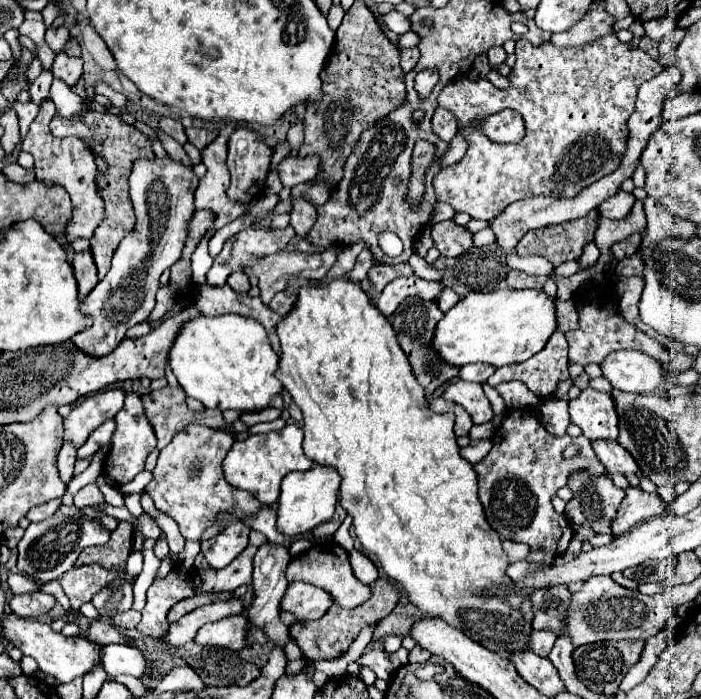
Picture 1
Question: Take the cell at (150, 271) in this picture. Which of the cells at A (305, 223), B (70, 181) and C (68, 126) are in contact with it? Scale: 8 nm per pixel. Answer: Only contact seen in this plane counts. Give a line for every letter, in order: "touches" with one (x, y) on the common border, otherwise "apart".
A: apart
B: apart
C: touches (129, 183)

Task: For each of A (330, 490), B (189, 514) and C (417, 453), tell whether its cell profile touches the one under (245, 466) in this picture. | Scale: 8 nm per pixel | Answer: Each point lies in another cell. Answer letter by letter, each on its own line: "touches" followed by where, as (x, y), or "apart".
A: touches (286, 475)
B: touches (229, 483)
C: touches (302, 446)

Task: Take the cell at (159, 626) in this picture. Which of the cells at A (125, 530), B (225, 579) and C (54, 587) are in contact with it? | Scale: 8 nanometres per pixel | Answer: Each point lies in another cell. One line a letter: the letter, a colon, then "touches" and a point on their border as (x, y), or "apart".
A: apart
B: touches (192, 584)
C: apart

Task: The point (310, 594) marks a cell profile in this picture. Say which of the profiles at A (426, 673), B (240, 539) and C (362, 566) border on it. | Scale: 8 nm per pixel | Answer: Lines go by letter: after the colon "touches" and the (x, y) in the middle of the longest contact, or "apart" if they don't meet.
A: apart
B: apart
C: apart

